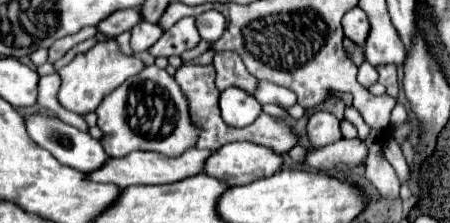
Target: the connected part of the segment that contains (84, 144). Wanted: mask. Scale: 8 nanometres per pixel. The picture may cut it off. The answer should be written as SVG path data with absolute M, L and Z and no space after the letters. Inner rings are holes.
M31 116L31 118L25 118L25 124L27 124L27 132L29 136L39 144L43 146L45 150L49 150L61 164L65 166L71 166L79 172L95 172L99 170L107 160L109 160L109 154L103 150L101 142L91 138L91 134L85 134L65 122L61 122L59 118L49 118L49 116Z

